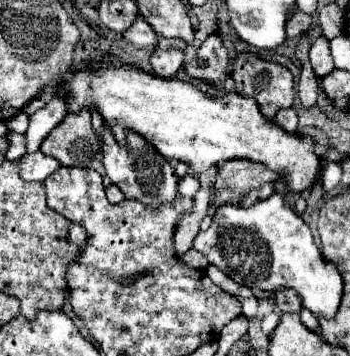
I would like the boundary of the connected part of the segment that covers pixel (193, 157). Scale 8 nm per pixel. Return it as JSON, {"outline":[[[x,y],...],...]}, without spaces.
{"outline":[[[102,55],[88,61],[86,69],[74,71],[72,81],[60,81],[54,85],[46,85],[40,91],[42,97],[56,97],[62,95],[68,101],[68,113],[80,113],[86,109],[96,109],[102,119],[110,125],[116,141],[126,147],[128,145],[128,133],[138,133],[144,137],[150,145],[156,147],[156,151],[176,163],[182,161],[192,167],[192,171],[204,173],[210,167],[216,167],[218,163],[230,161],[230,159],[250,159],[254,163],[264,163],[272,171],[280,173],[286,187],[290,187],[294,193],[302,193],[314,185],[320,173],[320,157],[316,153],[316,141],[310,135],[294,135],[284,131],[280,125],[272,123],[272,119],[266,119],[252,97],[244,97],[240,93],[224,93],[224,95],[208,95],[200,91],[194,83],[180,81],[180,79],[164,79],[152,73],[146,73],[138,69],[132,63],[124,63],[116,55]]]}

